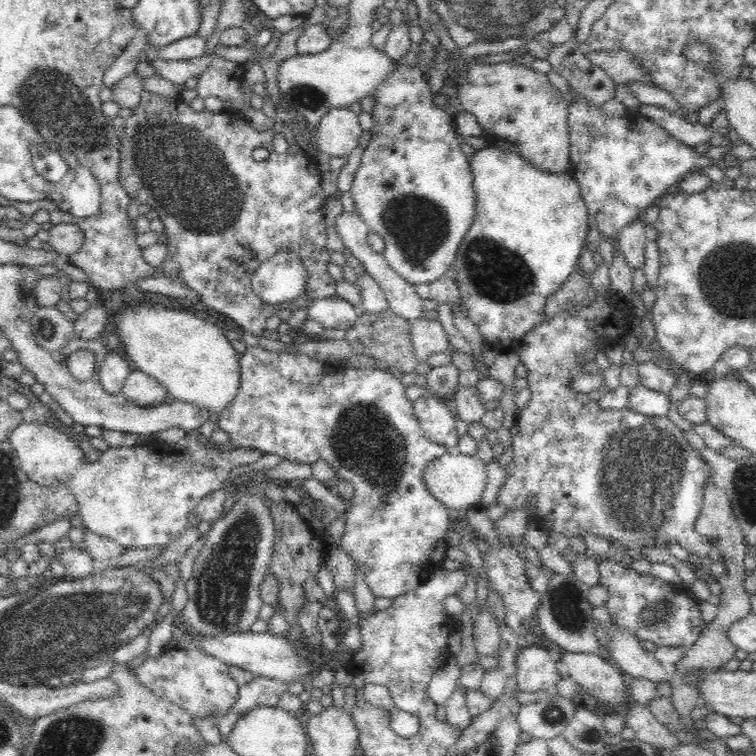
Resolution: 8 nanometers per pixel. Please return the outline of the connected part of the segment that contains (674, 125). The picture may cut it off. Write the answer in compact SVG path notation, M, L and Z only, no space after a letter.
M640 105L638 109L634 110L640 112L641 116L649 118L652 122L656 122L668 134L671 134L676 140L689 147L694 147L696 144L700 144L700 142L706 142L716 138L710 126L704 127L699 122L692 124L690 121L684 119L684 117L664 110L662 107Z

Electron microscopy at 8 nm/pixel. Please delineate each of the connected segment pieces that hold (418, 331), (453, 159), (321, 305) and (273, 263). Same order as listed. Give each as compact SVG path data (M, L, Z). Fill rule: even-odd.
M423 317L409 324L413 355L418 363L426 364L432 354L449 351L451 345L448 334L438 319L428 320Z
M395 62L392 74L386 78L386 82L382 82L382 84L374 90L374 94L372 95L374 95L377 100L370 114L374 122L374 127L366 133L367 138L362 146L362 149L364 149L364 152L362 152L362 162L360 162L358 172L354 174L354 184L352 184L352 192L350 192L355 204L355 211L364 219L364 222L368 225L372 233L379 234L382 239L384 239L385 251L383 256L385 262L394 269L396 274L414 286L433 284L436 280L445 277L447 270L453 267L462 239L468 232L474 218L476 197L473 189L469 161L466 155L464 155L460 143L458 143L458 139L456 139L454 133L454 128L456 128L454 118L449 116L442 108L438 108L434 105L434 94L430 91L430 87L428 86L428 75L417 66L406 67Z
M336 296L315 299L308 310L308 318L320 324L324 330L348 331L360 316L357 306Z
M280 251L255 270L251 288L260 301L277 306L302 296L307 282L308 272L298 252Z

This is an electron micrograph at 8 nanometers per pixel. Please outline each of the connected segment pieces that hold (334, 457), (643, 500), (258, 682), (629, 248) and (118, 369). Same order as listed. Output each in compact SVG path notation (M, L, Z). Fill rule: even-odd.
M258 346L248 348L244 354L240 355L240 377L242 377L241 388L236 399L231 406L228 406L228 409L218 416L218 426L228 434L230 439L228 447L234 449L252 448L263 453L276 454L276 456L297 463L312 464L316 462L316 459L322 458L330 463L336 471L336 480L342 479L353 484L354 494L350 499L350 508L345 512L345 531L337 544L352 559L354 568L360 566L360 572L364 574L366 584L374 598L388 598L388 600L394 601L398 596L404 596L404 594L416 590L427 580L429 575L443 569L443 561L446 559L446 551L450 542L448 529L450 528L450 518L448 517L448 509L440 504L426 487L424 470L434 458L440 458L452 450L446 446L437 445L436 442L429 441L424 436L417 418L413 415L413 402L406 398L405 387L398 374L394 371L374 367L362 370L347 369L336 362L316 361L303 353L294 355L284 350L268 351Z
M576 269L567 282L558 288L550 298L548 298L544 310L544 318L542 322L536 327L532 328L525 336L522 338L522 346L517 349L519 354L519 362L527 371L525 379L528 382L528 388L532 393L530 396L530 401L522 410L518 411L516 422L518 422L518 433L513 437L511 446L513 448L513 459L509 465L507 465L508 476L505 480L505 484L501 486L499 493L497 494L497 502L504 504L506 510L524 510L526 506L526 500L528 496L537 496L537 503L535 504L533 518L540 518L540 526L542 530L546 532L559 532L564 534L566 537L582 537L584 534L594 534L594 536L602 536L610 543L618 543L622 545L622 549L630 550L640 550L640 548L652 548L656 545L656 542L660 542L665 548L670 544L678 544L682 548L695 556L698 557L708 557L708 554L714 549L714 544L708 538L702 537L700 534L696 533L694 526L696 526L696 520L702 512L702 504L704 502L704 490L706 490L706 484L710 482L710 478L713 478L713 470L711 466L704 461L704 457L700 455L700 451L696 447L690 445L690 441L686 440L684 437L684 431L682 431L676 424L672 423L668 417L649 417L632 410L603 410L599 408L599 402L596 400L590 400L588 396L580 392L575 392L571 390L570 384L574 382L572 376L570 376L570 370L578 370L578 365L584 362L583 358L589 358L590 362L596 358L598 352L604 352L606 348L614 346L623 337L629 335L629 332L624 329L624 322L628 322L628 316L624 320L624 316L620 318L622 324L620 324L620 330L614 324L614 318L618 316L618 306L620 306L620 301L622 299L617 297L617 294L611 289L606 292L606 294L596 294L594 288L592 288L592 278L586 276ZM590 301L592 304L588 305L585 309L577 311L576 315L570 315L570 313L564 313L564 305L575 304L578 302Z
M254 677L249 683L240 687L240 694L228 714L224 714L217 722L220 731L220 740L227 744L230 734L238 718L244 712L250 712L256 706L276 707L281 694L287 691L288 685L270 678Z
M640 217L624 226L617 234L618 248L634 271L637 268L643 269L645 262L645 246L648 241L645 235L645 226L645 220Z
M107 350L95 378L107 394L118 395L122 393L124 384L132 372L132 366L126 361L124 354L120 354L118 350Z

